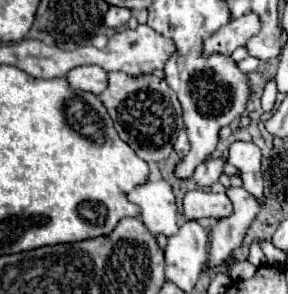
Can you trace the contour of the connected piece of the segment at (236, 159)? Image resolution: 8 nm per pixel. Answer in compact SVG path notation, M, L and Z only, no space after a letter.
M234 141L230 145L228 163L240 171L244 189L262 201L262 151L252 141Z

